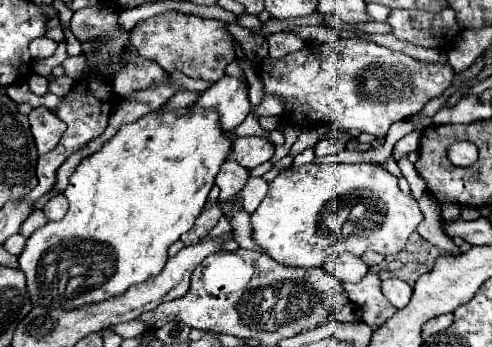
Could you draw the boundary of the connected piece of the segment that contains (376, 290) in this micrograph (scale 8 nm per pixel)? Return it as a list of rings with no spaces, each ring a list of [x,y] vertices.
[[[368,272],[364,276],[362,282],[358,284],[342,284],[348,298],[360,306],[362,310],[362,320],[372,328],[372,330],[378,330],[388,318],[392,318],[398,308],[394,308],[380,292],[380,278],[372,272]]]

